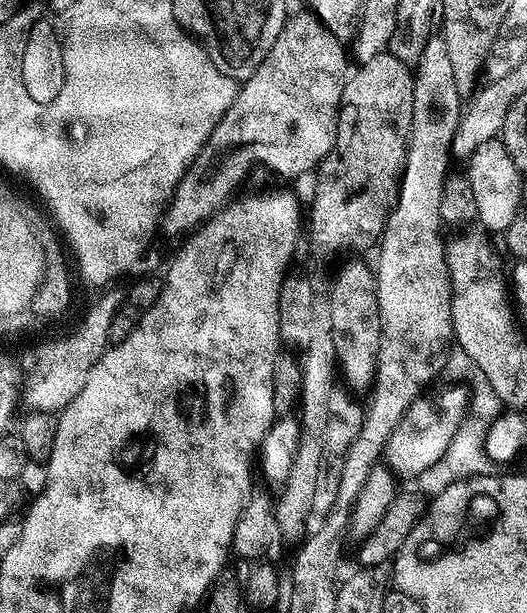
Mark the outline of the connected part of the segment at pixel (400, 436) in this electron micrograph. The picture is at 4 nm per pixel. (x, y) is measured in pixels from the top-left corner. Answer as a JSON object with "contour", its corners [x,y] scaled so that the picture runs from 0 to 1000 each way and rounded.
{"contour":[[[854,628],[833,641],[820,641],[787,651],[782,664],[774,664],[767,684],[751,697],[751,703],[744,706],[744,716],[736,719],[729,752],[757,780],[789,781],[805,768],[812,768],[820,755],[837,752],[875,703],[877,693],[888,685],[884,672],[892,667],[892,641],[880,630]]]}

